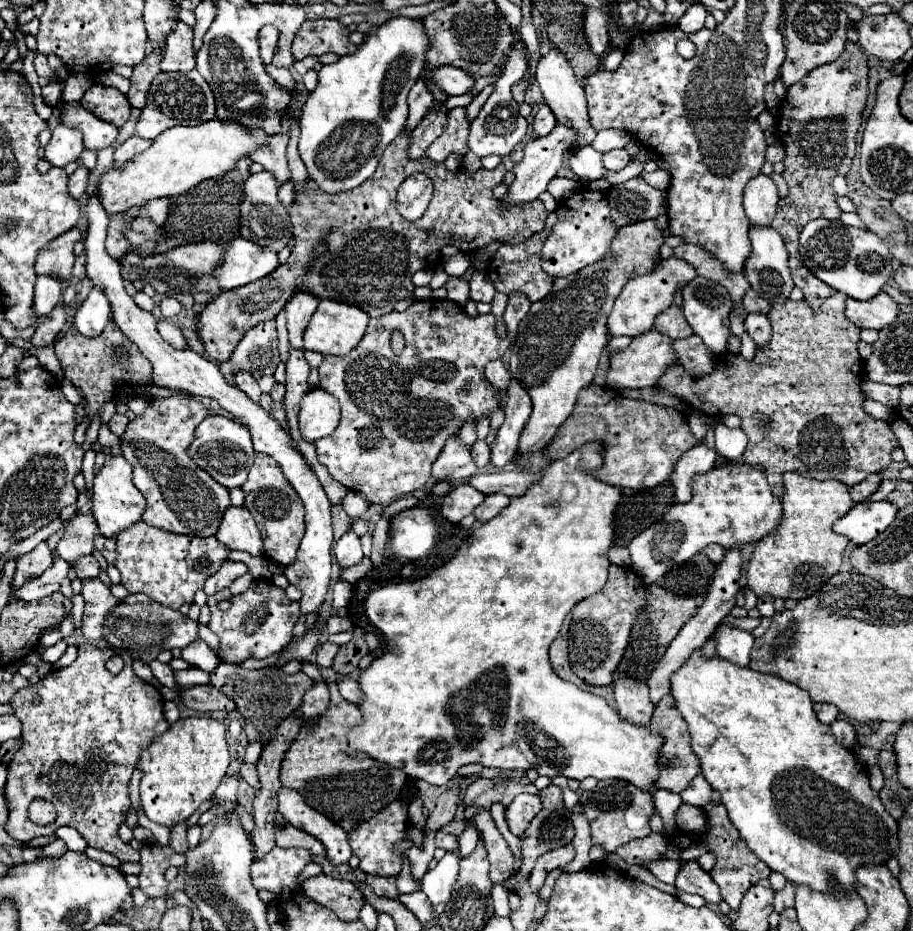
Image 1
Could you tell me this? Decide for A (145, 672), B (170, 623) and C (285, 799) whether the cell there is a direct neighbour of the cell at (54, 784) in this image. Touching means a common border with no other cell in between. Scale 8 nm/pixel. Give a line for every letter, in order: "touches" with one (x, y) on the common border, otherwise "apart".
A: touches (138, 676)
B: touches (114, 648)
C: apart

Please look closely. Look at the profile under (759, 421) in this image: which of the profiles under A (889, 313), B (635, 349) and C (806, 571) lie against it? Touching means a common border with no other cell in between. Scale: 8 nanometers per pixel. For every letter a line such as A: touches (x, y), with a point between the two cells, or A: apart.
A: touches (849, 318)
B: touches (665, 370)
C: touches (816, 478)

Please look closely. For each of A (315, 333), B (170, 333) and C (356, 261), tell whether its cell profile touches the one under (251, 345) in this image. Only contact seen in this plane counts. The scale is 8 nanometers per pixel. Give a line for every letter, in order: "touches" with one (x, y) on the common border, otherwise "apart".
A: apart
B: apart
C: touches (245, 333)

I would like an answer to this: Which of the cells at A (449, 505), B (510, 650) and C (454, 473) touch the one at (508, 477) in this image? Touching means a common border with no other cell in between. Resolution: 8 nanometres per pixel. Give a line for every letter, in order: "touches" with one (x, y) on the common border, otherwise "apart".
A: touches (476, 488)
B: touches (525, 489)
C: touches (471, 476)

